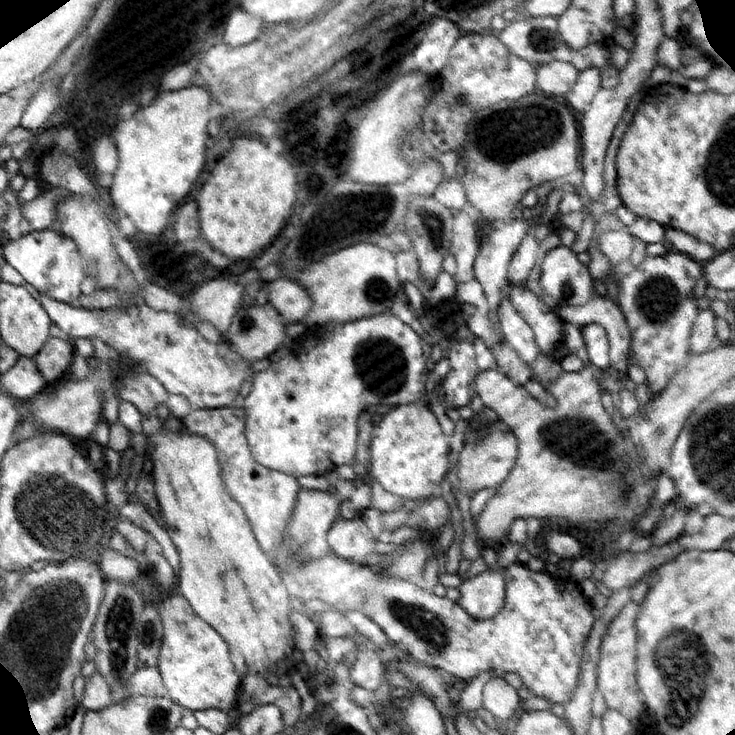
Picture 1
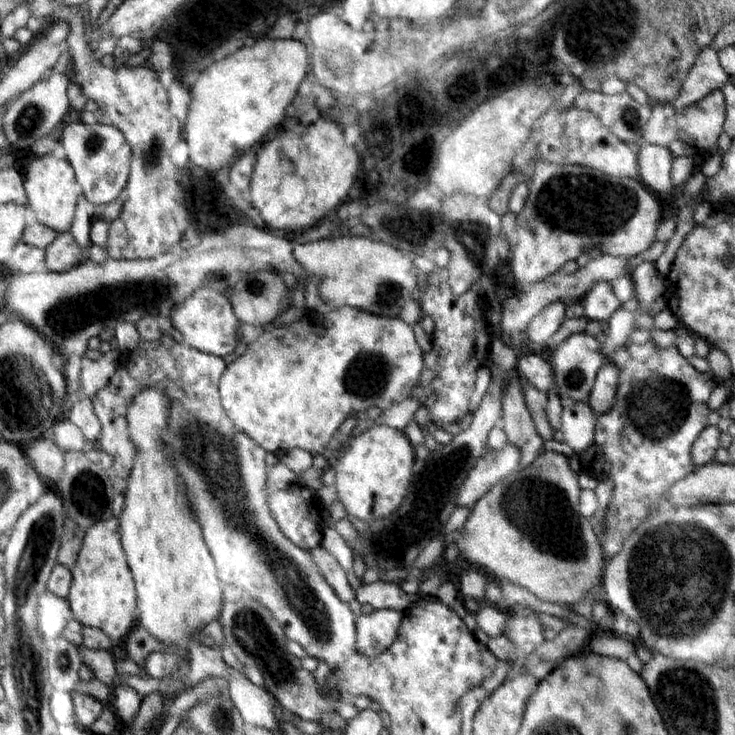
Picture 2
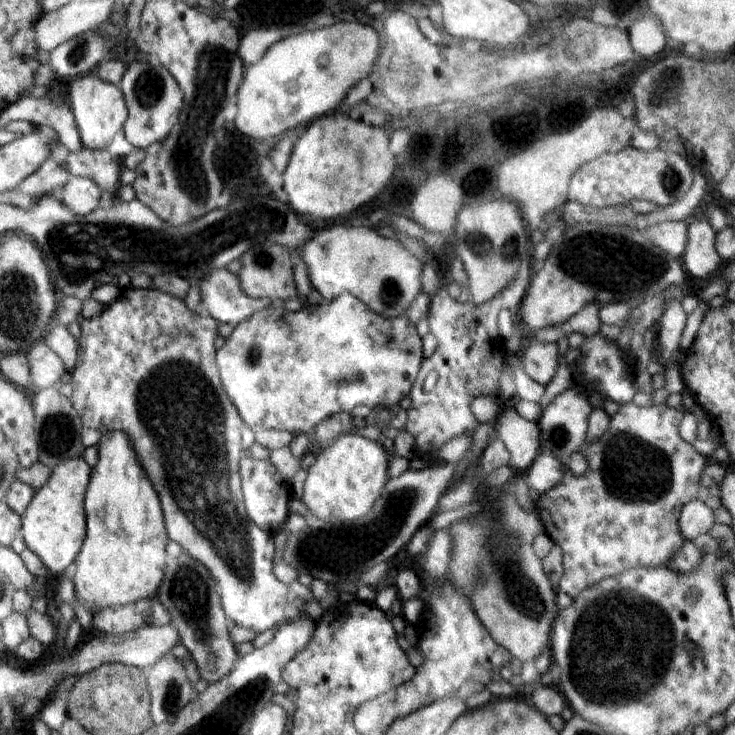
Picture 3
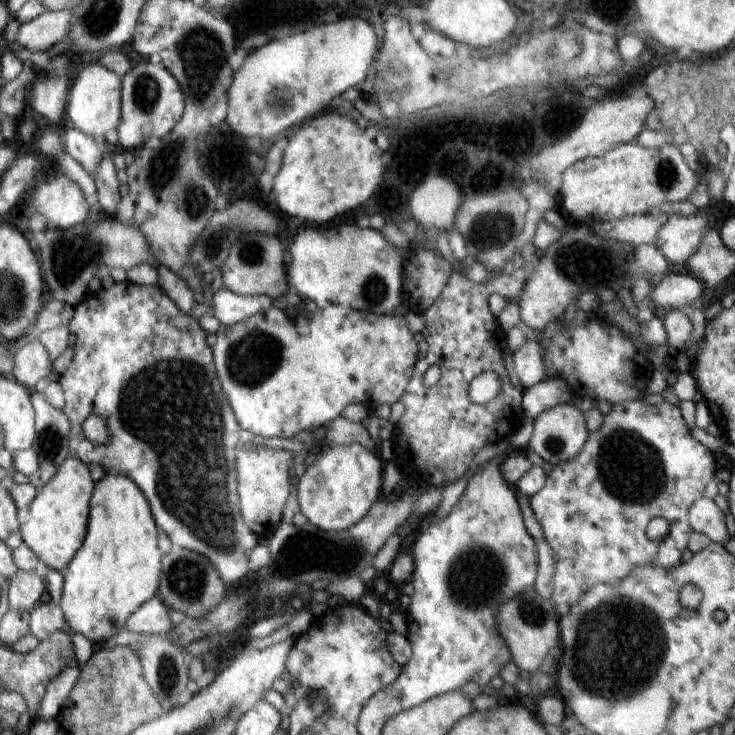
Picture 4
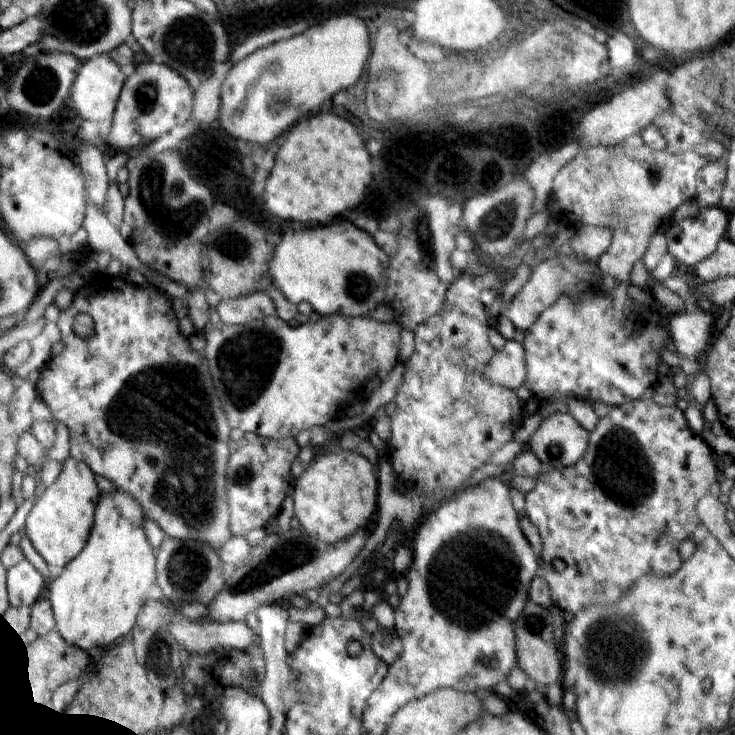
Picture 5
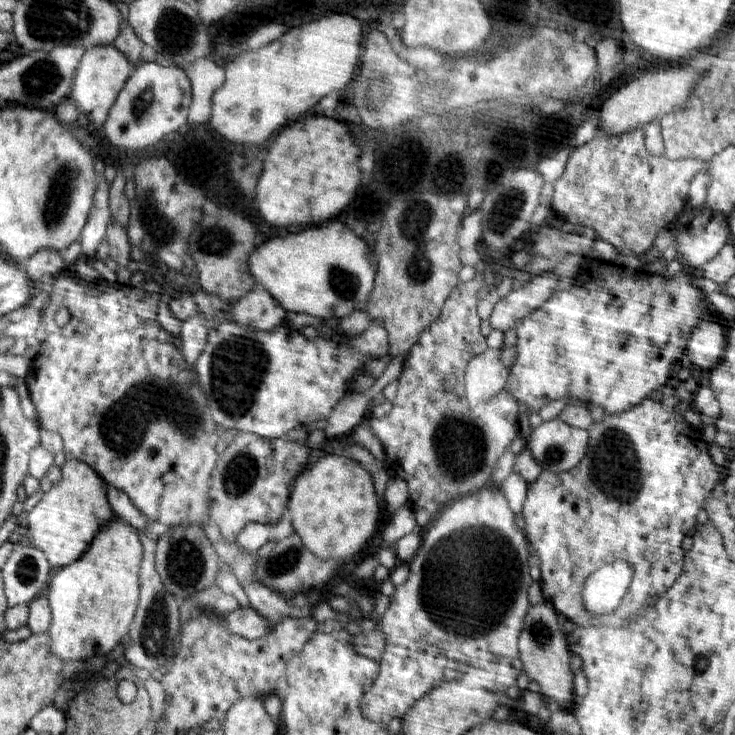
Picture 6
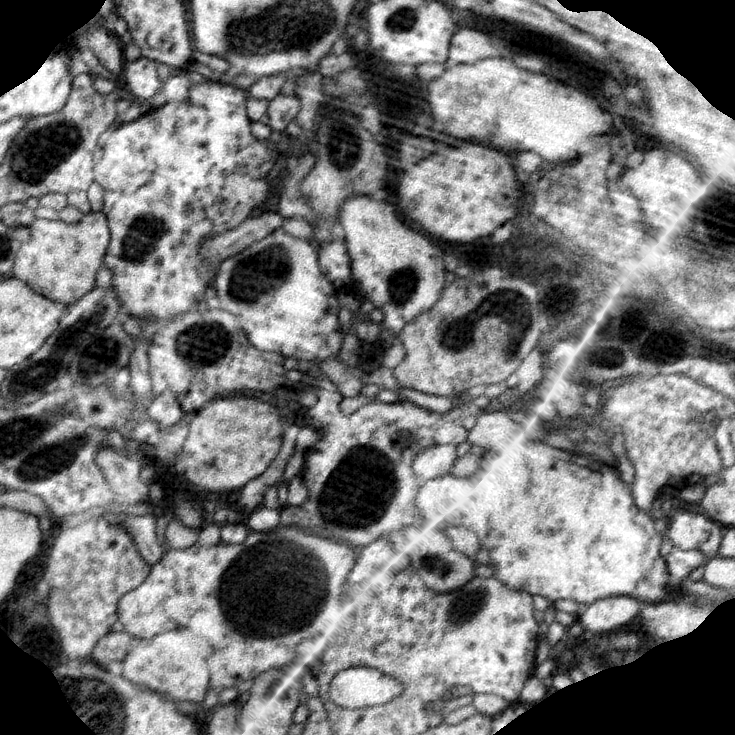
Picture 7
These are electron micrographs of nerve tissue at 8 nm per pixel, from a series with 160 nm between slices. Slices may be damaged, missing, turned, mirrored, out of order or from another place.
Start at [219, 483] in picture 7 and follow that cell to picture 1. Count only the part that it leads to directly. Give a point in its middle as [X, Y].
[410, 454]

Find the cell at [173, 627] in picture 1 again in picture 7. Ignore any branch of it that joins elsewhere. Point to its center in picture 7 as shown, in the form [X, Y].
[60, 261]

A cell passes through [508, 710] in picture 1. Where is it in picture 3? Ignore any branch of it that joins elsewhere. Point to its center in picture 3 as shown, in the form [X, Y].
[269, 728]

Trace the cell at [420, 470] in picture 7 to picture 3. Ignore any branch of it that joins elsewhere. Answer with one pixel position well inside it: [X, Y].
[540, 362]

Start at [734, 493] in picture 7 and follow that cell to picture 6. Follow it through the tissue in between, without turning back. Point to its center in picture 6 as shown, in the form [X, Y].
[726, 191]

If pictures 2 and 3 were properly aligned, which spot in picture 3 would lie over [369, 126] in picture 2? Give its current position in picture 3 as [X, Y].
[425, 133]

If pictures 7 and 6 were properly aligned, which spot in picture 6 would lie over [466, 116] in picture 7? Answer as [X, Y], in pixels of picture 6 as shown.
[246, 121]

